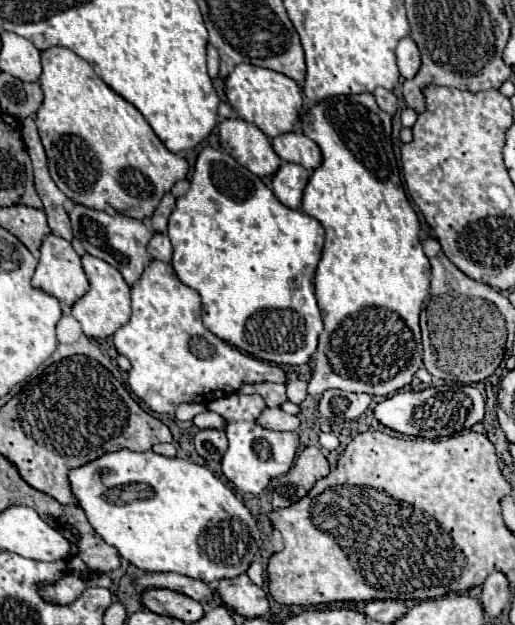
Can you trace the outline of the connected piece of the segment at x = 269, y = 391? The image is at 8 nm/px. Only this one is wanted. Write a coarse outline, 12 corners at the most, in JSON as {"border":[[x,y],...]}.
{"border":[[245,383],[243,395],[261,395],[267,407],[287,401],[283,383]]}

